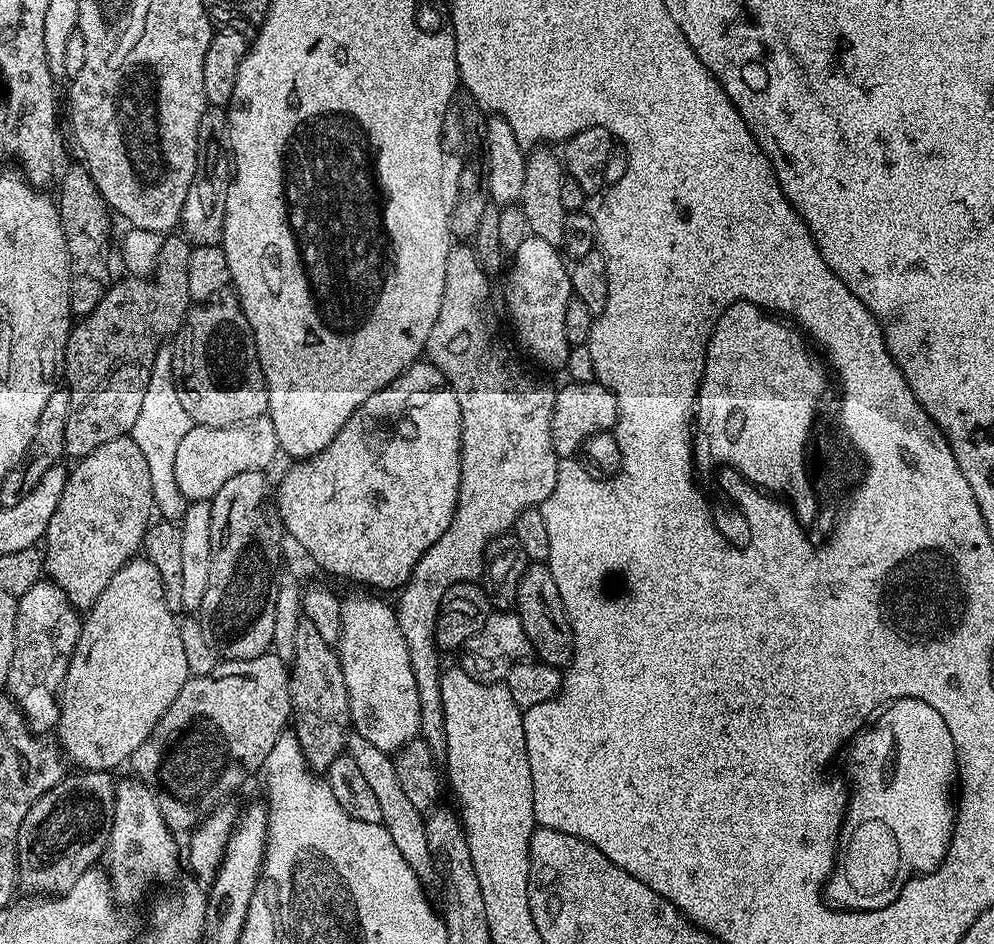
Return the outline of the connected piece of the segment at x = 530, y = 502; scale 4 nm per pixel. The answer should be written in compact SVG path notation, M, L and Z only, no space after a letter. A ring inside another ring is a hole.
M456 242L448 252L446 258L446 282L444 283L444 293L442 294L442 302L438 310L438 318L434 318L434 326L430 329L430 338L426 342L424 352L426 353L427 363L432 364L438 371L444 375L446 382L454 390L454 394L458 398L458 406L462 414L462 438L460 439L460 485L458 486L458 502L454 510L454 518L450 522L450 526L446 526L446 534L442 534L442 538L438 538L438 542L434 542L434 546L430 546L430 550L426 550L426 554L422 554L422 558L414 566L414 570L410 574L410 578L399 589L400 601L395 601L396 617L398 618L398 626L402 630L402 638L406 638L406 646L410 650L410 666L414 666L414 682L418 682L418 702L420 703L420 736L432 747L433 752L443 753L446 746L446 730L444 729L444 715L442 714L442 686L440 685L440 673L442 671L441 653L436 647L436 619L438 618L438 610L442 598L446 594L446 590L450 590L450 586L455 584L466 584L476 582L481 579L484 570L484 551L489 542L496 536L505 535L515 525L523 512L527 512L530 508L539 508L546 498L550 498L550 494L554 490L554 484L558 482L558 470L560 469L560 460L552 450L552 435L550 434L550 422L554 414L554 402L556 401L557 389L551 388L544 380L539 380L532 372L524 369L524 364L512 352L500 352L500 320L496 317L496 312L492 309L492 284L488 281L489 273L483 264L480 263L480 257L476 254L476 249L471 243Z

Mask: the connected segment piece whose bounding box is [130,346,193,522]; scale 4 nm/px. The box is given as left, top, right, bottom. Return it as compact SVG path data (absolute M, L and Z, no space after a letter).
M161 346L156 352L154 366L150 374L150 386L146 386L146 395L142 398L142 411L134 422L130 433L133 442L142 450L146 458L146 467L150 470L152 503L155 511L165 520L179 521L183 516L186 499L175 481L174 462L177 457L178 444L193 426L190 414L178 398L176 383L172 377L171 347Z

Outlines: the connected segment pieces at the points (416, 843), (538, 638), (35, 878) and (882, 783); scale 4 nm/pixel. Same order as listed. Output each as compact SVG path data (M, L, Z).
M355 734L349 735L346 752L354 762L358 762L358 770L362 770L362 778L366 778L366 786L370 786L370 791L382 810L382 824L390 838L394 838L394 846L398 846L402 858L406 858L406 862L415 870L421 881L428 882L431 876L433 879L434 865L426 842L425 817L421 809L416 808L410 798L406 798L402 782L398 782L395 759L389 753L378 750L378 746L370 746L366 738Z
M529 563L518 584L518 598L514 611L522 622L522 630L526 630L526 638L535 659L541 664L563 669L574 654L574 630L566 614L558 582L554 582L554 574L550 574L547 563Z
M84 772L80 776L65 775L50 791L42 794L34 806L30 806L30 814L22 818L22 830L18 830L16 843L16 878L25 893L40 896L54 896L70 890L82 874L97 863L96 859L105 855L108 846L108 835L112 829L114 818L114 802L116 801L117 781L112 772Z
M918 698L893 700L885 708L888 709L869 728L864 726L857 731L847 749L852 759L848 813L844 816L844 825L841 823L838 828L836 865L824 888L832 903L829 905L840 910L873 912L890 906L909 880L940 867L952 841L957 766L950 726L946 726L942 714L938 714L930 702Z

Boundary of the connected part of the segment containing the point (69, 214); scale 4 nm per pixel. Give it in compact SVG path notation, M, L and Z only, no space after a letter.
M83 166L70 169L61 178L58 207L70 262L70 306L73 317L83 318L102 302L114 280L108 269L108 235L112 232L113 217L92 175Z

